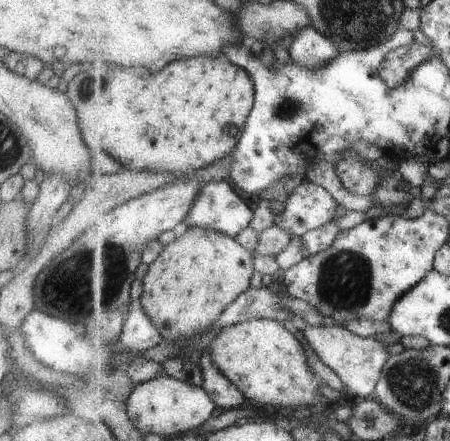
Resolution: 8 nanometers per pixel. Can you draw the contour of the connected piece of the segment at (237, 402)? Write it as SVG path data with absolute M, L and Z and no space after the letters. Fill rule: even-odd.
M208 349L204 351L200 365L205 373L203 388L210 394L221 411L232 411L246 405L246 396L242 390L214 364L214 358Z

